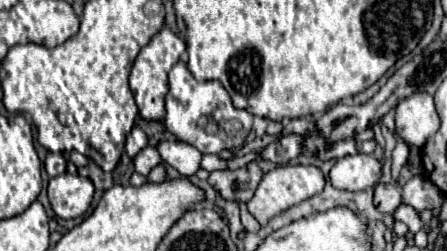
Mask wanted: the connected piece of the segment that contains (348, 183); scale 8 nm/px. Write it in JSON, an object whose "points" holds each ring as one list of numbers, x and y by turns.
{"points":[[354,154,340,158,330,170,330,182,340,190,368,190,378,184,382,176,382,164,372,154]]}

